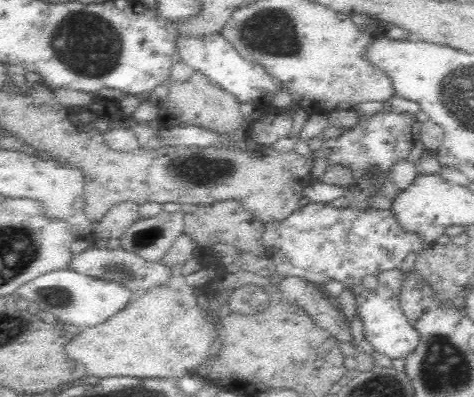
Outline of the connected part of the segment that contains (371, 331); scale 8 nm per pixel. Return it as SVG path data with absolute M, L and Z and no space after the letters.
M393 267L375 275L377 277L375 290L364 288L356 297L356 312L363 320L365 336L375 350L379 350L391 359L409 358L419 346L421 335L418 329L410 323L397 300L402 272L399 267Z

